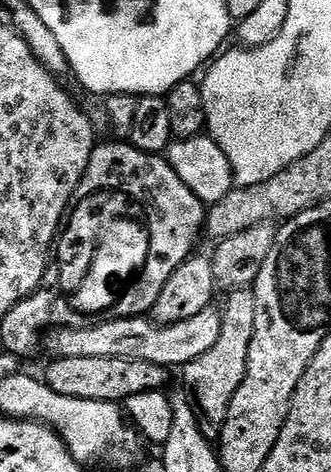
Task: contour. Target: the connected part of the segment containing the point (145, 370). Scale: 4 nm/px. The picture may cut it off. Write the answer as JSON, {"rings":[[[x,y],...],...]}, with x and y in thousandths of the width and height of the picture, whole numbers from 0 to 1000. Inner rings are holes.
{"rings":[[[163,756],[127,778],[121,805],[157,833],[230,841],[254,850],[314,850],[353,856],[356,845],[393,845],[438,828],[477,828],[502,811],[505,780],[447,765],[399,765],[363,756]]]}

